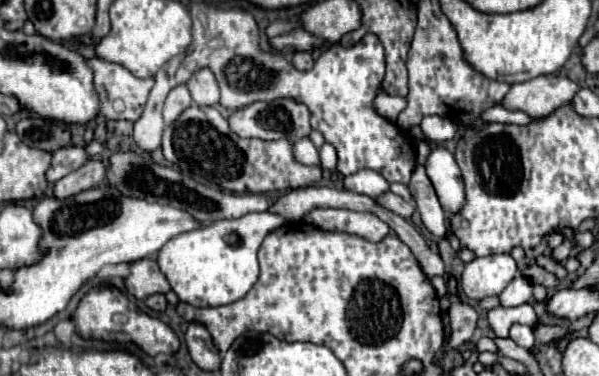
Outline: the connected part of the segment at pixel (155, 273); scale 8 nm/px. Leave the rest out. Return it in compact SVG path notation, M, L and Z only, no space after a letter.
M143 258L141 262L133 262L131 274L125 280L127 292L137 300L145 300L153 294L167 294L171 290L169 282L161 274L159 266L151 258Z

